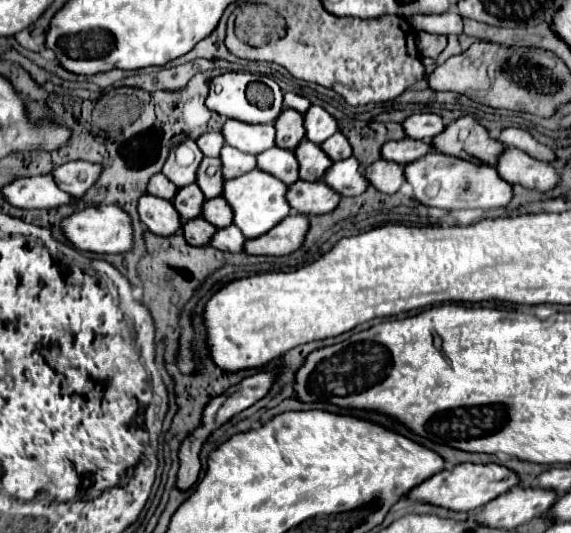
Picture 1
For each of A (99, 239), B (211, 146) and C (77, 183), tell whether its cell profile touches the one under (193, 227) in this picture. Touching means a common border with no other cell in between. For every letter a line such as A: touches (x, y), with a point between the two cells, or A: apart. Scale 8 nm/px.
A: apart
B: apart
C: apart

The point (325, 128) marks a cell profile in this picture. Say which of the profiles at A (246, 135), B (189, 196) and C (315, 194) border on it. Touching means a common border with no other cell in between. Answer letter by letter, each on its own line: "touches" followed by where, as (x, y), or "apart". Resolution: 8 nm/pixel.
A: apart
B: apart
C: apart

